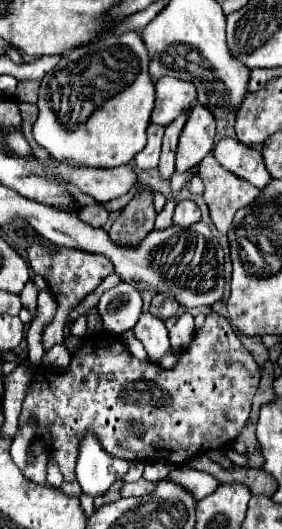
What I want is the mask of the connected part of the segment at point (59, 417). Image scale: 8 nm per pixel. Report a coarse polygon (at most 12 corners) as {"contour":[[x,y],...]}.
{"contour":[[209,314],[169,370],[111,334],[35,372],[19,422],[75,480],[93,430],[177,466],[239,438],[261,372]]}

